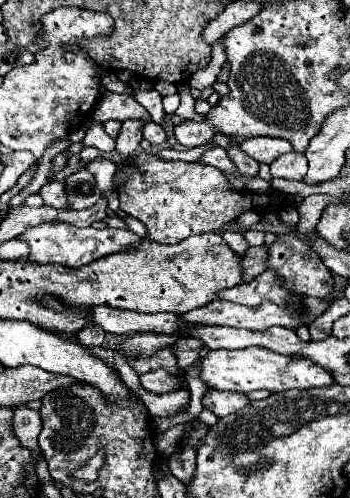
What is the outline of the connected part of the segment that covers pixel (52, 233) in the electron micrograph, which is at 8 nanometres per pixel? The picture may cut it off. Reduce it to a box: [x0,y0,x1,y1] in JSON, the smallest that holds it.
[18,221,140,267]

